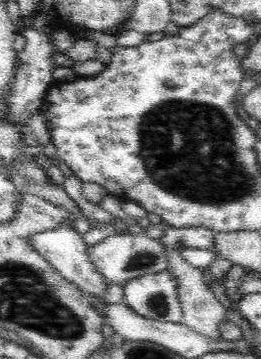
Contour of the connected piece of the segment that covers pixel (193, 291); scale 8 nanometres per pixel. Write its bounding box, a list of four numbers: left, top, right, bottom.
[167,250,226,341]

